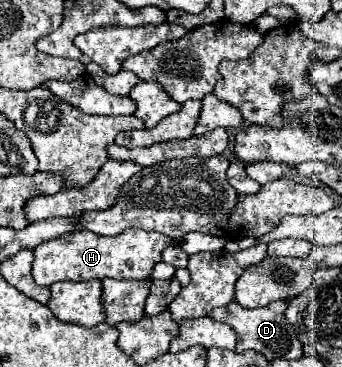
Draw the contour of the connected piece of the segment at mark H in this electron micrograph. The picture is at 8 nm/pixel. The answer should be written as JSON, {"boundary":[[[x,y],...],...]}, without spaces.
{"boundary":[[[130,228],[120,236],[100,236],[90,230],[72,232],[56,240],[48,240],[34,250],[32,276],[38,286],[52,286],[60,280],[144,280],[150,276],[152,266],[162,260],[162,250],[172,242],[172,238],[160,232],[146,232],[140,228]]]}

